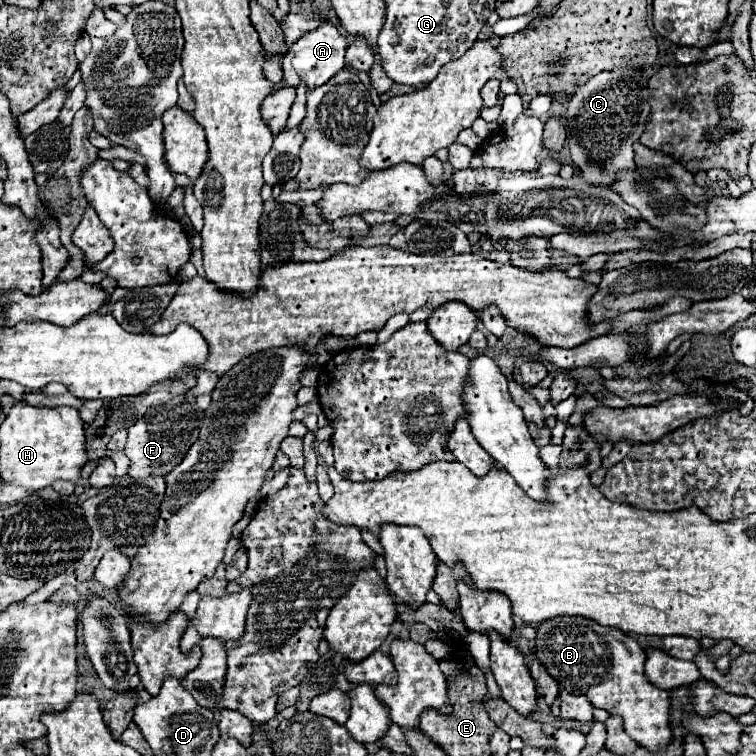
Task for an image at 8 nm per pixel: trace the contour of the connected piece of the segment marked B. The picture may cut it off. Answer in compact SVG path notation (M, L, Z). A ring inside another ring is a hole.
M557 616L539 624L533 648L561 688L571 694L585 694L595 708L623 716L625 732L635 738L639 746L647 750L667 748L671 742L671 698L667 690L655 688L655 684L647 680L643 672L647 656L635 638L581 616Z

